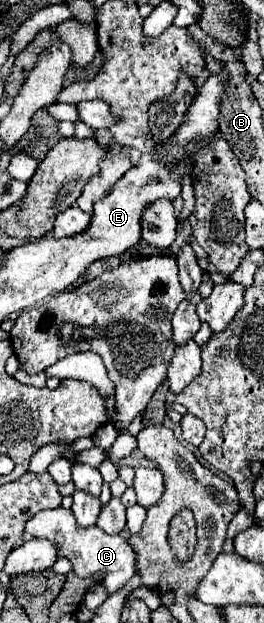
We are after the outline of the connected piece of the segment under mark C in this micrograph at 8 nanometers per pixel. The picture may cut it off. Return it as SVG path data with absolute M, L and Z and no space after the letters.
M56 507L38 511L34 517L26 523L26 533L36 539L48 539L54 545L58 545L58 555L66 557L72 563L72 571L86 579L86 577L102 577L102 585L106 587L108 595L114 595L120 591L128 579L134 575L134 551L126 543L122 535L108 535L98 527L86 527L78 529L76 519L70 509Z

